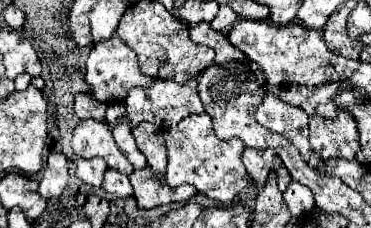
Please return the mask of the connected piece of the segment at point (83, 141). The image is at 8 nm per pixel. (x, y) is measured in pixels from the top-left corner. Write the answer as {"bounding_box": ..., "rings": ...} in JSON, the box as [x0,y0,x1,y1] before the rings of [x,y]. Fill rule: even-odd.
{"bounding_box":[71,120,133,174],"rings":[[[81,120],[73,130],[71,146],[81,158],[101,156],[109,164],[109,168],[133,174],[131,164],[127,164],[127,158],[119,152],[109,126],[105,126],[103,122]]]}

